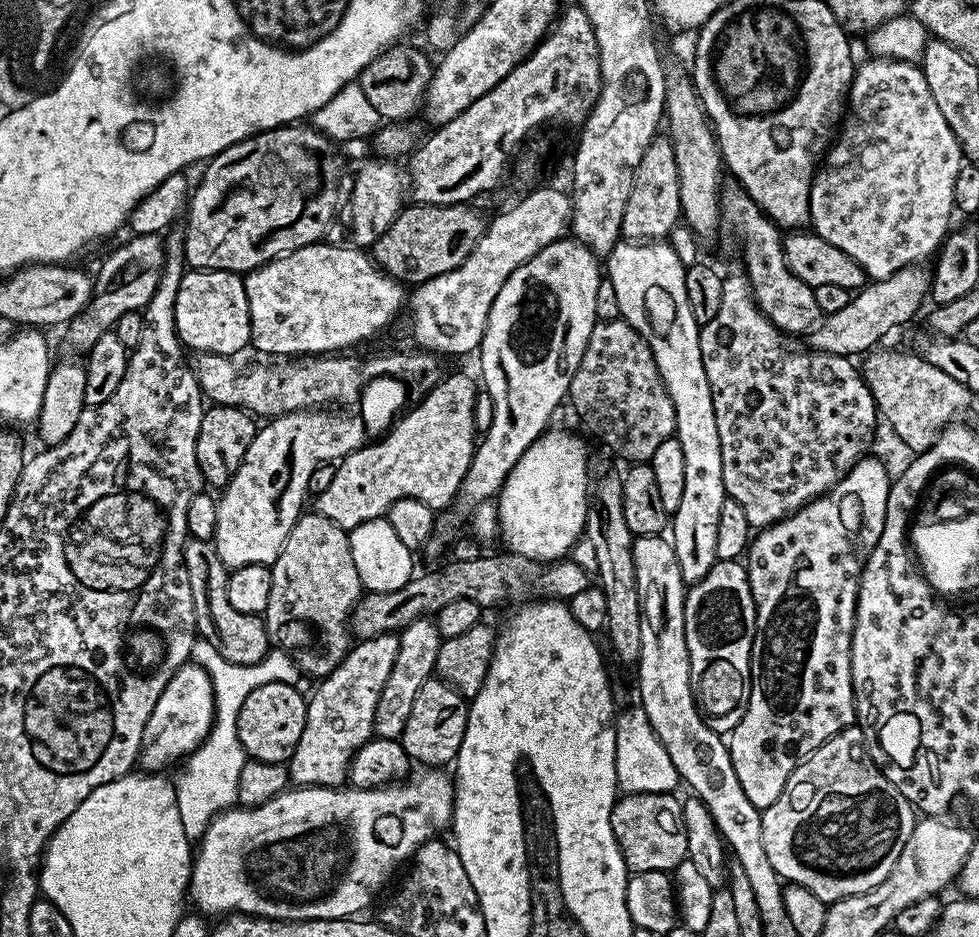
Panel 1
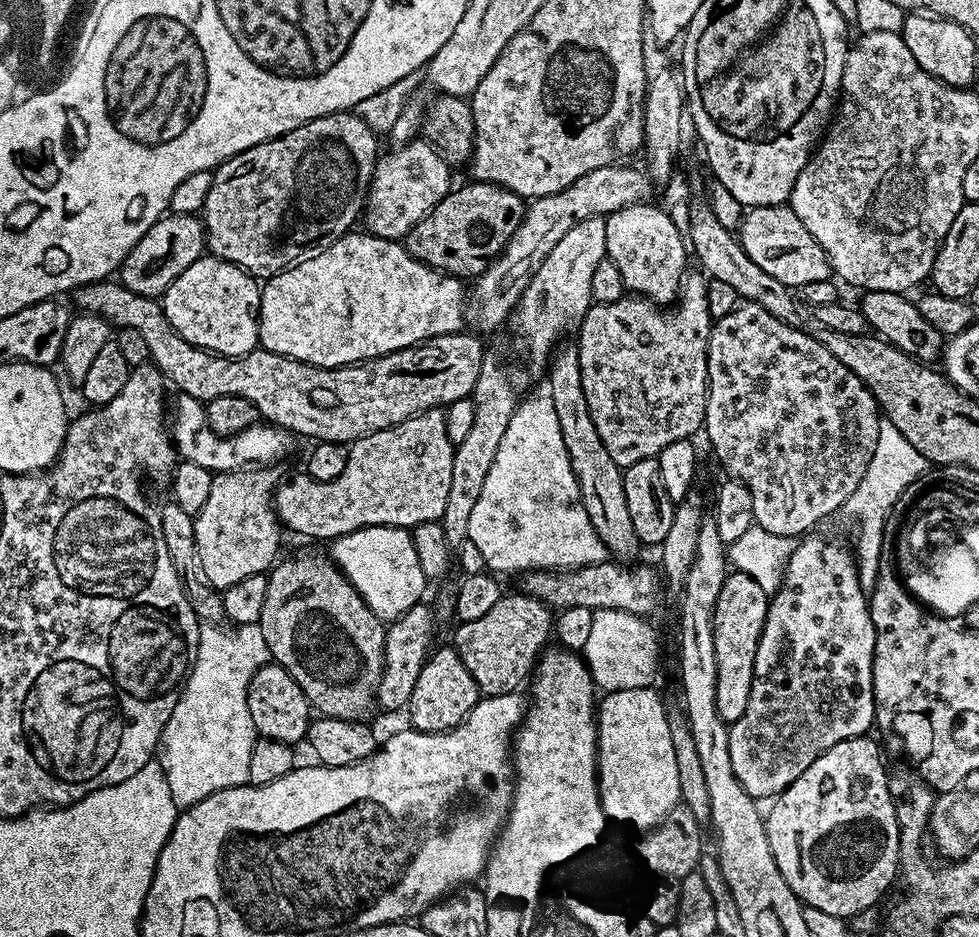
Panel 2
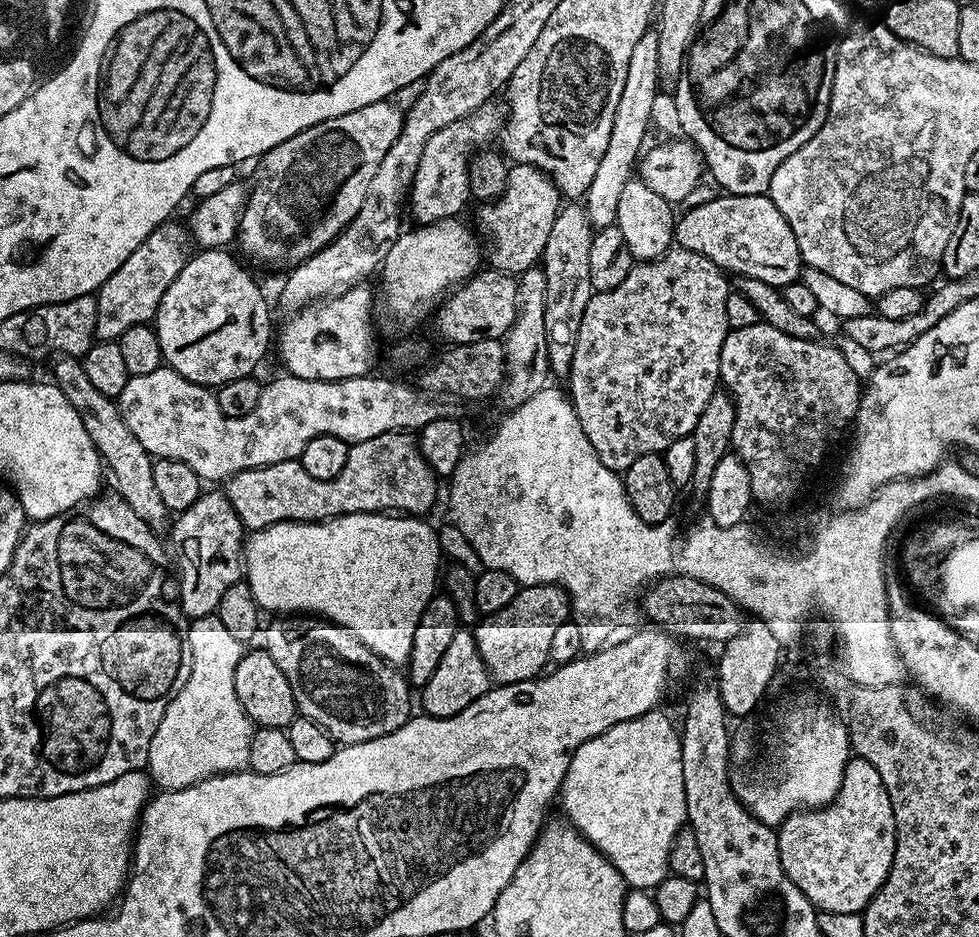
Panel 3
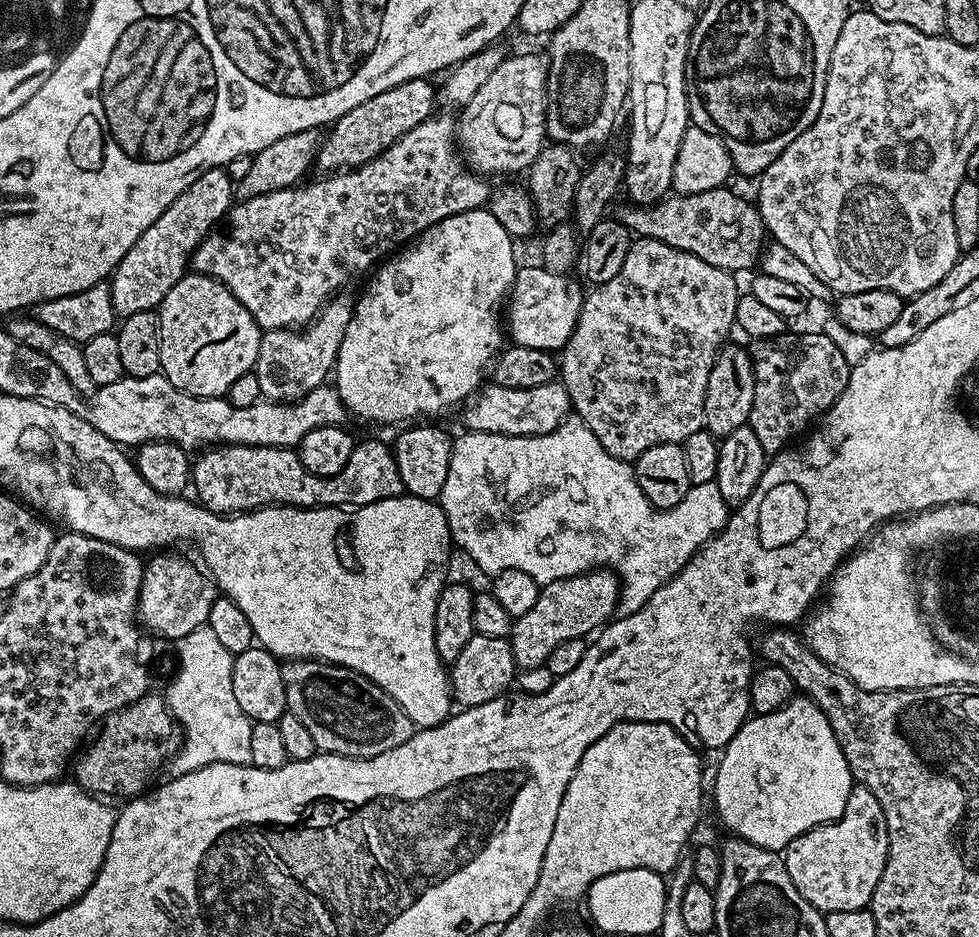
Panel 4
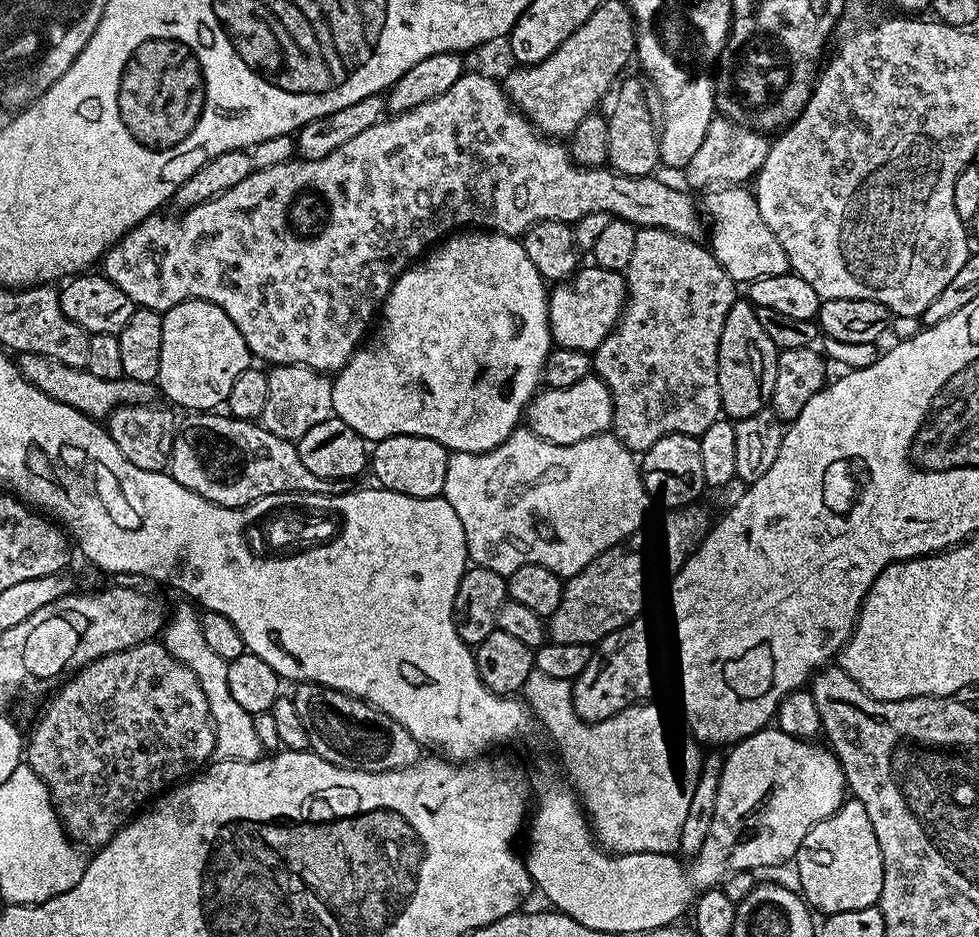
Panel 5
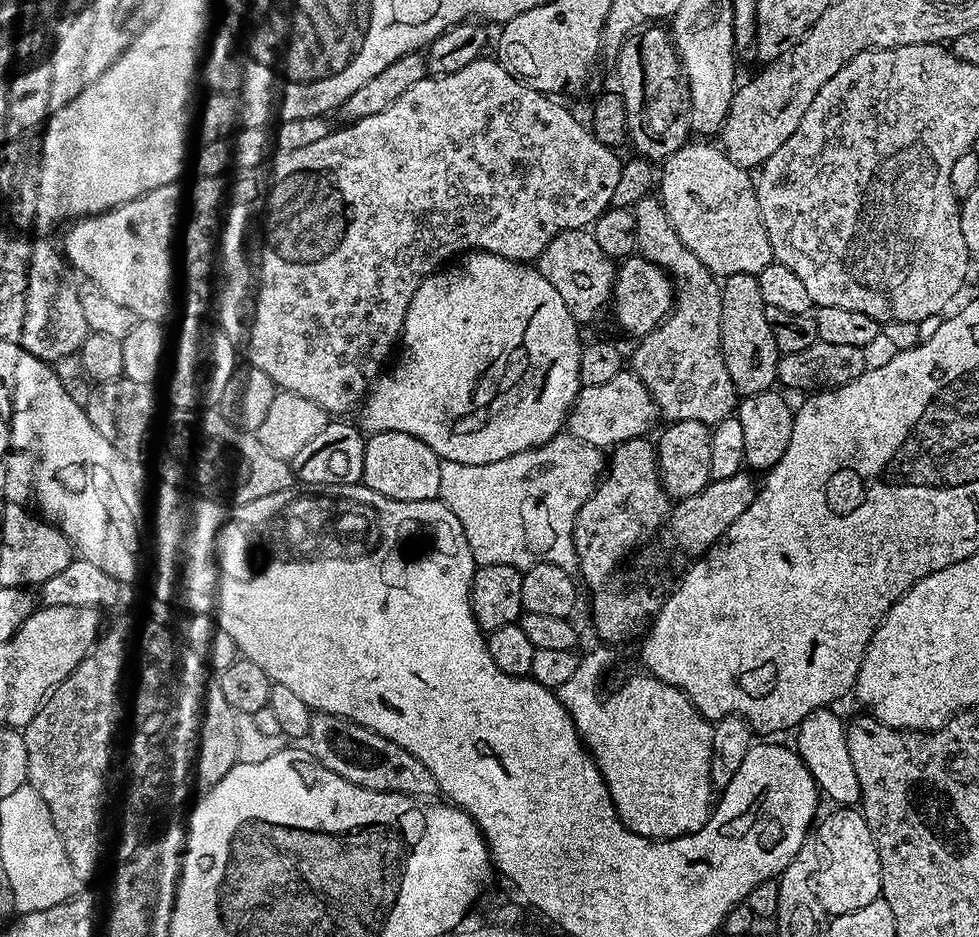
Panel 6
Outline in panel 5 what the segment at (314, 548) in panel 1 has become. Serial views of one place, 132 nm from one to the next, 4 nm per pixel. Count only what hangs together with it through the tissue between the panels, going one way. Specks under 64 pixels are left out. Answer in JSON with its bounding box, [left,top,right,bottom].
[291,682,422,772]

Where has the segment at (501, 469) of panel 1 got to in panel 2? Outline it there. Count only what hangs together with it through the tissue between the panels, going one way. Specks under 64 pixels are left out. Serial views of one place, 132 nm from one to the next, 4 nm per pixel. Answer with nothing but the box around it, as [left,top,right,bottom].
[510,217,606,373]

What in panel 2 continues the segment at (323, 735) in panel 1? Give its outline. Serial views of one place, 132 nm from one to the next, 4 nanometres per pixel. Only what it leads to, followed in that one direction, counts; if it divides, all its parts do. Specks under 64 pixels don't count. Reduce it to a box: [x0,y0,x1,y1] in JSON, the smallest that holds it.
[376,603,434,709]

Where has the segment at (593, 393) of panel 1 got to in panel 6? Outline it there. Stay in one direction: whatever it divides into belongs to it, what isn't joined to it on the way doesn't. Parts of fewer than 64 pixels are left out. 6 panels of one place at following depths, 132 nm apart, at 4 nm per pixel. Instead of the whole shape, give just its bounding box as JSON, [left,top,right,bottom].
[631,195,738,425]

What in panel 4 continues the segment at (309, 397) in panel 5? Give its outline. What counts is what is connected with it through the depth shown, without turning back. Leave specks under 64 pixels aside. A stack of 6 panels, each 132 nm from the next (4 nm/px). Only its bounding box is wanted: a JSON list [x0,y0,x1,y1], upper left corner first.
[254,294,353,402]

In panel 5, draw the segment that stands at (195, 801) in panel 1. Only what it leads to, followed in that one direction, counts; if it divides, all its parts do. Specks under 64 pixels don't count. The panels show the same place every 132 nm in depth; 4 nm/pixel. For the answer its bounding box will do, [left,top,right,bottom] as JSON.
[162,602,265,762]

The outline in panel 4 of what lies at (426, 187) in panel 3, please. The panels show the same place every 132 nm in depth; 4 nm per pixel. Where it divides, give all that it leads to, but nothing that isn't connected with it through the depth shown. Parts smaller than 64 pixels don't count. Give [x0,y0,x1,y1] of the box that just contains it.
[458,52,548,174]

